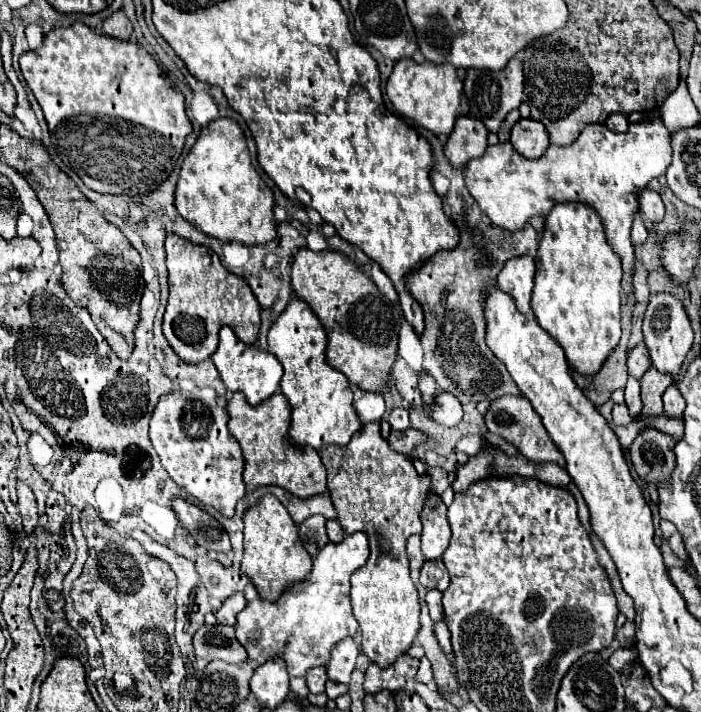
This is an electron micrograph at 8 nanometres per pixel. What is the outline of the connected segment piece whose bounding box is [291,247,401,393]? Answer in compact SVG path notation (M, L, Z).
M299 249L293 261L293 273L291 273L291 283L295 293L307 301L313 307L313 313L319 317L321 325L327 331L329 345L327 345L327 363L341 371L351 385L357 385L363 391L375 391L383 393L387 389L389 381L389 371L397 359L397 337L399 337L399 307L395 307L381 291L377 285L359 269L349 257L345 257L339 251L311 251L311 249Z

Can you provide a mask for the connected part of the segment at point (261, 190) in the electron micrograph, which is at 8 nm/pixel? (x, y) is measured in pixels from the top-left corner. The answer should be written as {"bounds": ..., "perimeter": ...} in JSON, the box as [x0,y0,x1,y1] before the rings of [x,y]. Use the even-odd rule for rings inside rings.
{"bounds":[175,117,275,245],"perimeter":[[[221,117],[201,129],[197,143],[183,161],[175,189],[175,207],[191,225],[215,239],[243,245],[263,245],[275,239],[273,191],[251,165],[247,141],[237,121]]]}

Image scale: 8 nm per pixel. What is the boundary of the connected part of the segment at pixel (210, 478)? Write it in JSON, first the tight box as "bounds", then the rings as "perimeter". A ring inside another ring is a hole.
{"bounds":[149,387,245,517],"perimeter":[[[211,387],[193,389],[191,393],[169,391],[159,399],[159,405],[153,411],[149,435],[151,435],[151,443],[157,451],[157,455],[161,459],[161,465],[165,467],[169,477],[179,487],[183,487],[189,495],[197,497],[201,503],[215,507],[217,511],[221,511],[221,515],[233,517],[237,501],[245,495],[245,483],[243,483],[245,459],[243,459],[237,439],[227,429],[227,419],[229,419],[227,409],[223,405],[219,405],[217,393]]]}

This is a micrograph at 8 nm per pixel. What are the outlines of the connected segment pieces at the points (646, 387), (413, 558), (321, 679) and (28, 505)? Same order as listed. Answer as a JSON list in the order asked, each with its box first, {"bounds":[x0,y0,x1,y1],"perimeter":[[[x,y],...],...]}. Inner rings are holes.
[{"bounds":[641,367,673,415],"perimeter":[[[655,367],[645,371],[645,375],[641,377],[641,399],[643,399],[641,415],[647,415],[647,413],[663,415],[661,397],[671,383],[673,383],[673,377],[669,373],[661,373]]]},{"bounds":[407,535,425,569],"perimeter":[[[411,535],[407,539],[407,555],[409,555],[409,561],[411,561],[411,569],[421,569],[421,565],[425,563],[425,557],[421,553],[419,535]]]},{"bounds":[307,667,327,693],"perimeter":[[[313,667],[311,671],[307,671],[307,687],[311,693],[323,693],[325,691],[325,683],[327,683],[327,671],[325,667]]]},{"bounds":[17,483,37,535],"perimeter":[[[17,483],[17,507],[19,507],[19,515],[21,515],[21,523],[23,523],[23,531],[27,535],[31,535],[37,527],[37,503],[35,503],[35,495],[33,491],[25,485],[25,483]]]}]

